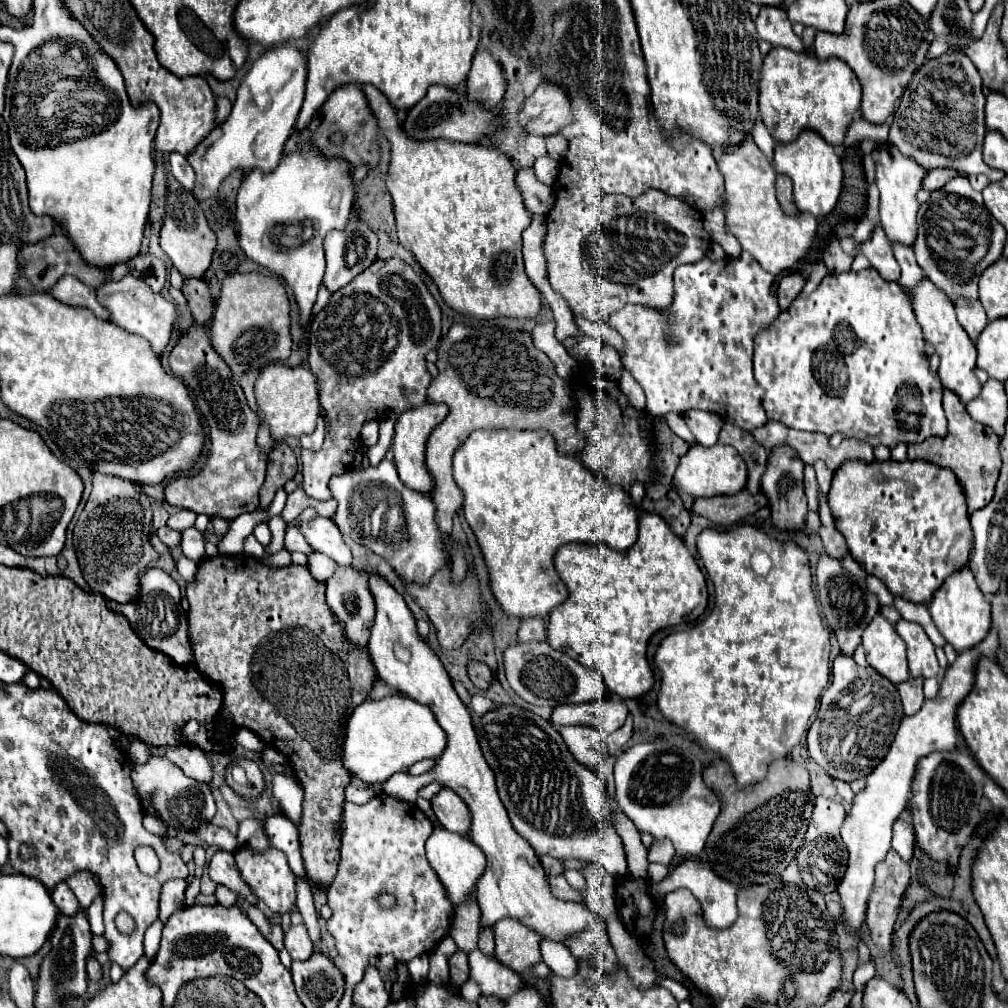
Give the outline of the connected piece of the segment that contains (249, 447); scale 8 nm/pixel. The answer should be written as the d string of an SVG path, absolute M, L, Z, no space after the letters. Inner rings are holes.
M193 326L173 348L171 358L169 358L171 370L173 374L177 374L179 378L183 378L183 382L187 382L189 390L195 392L195 400L201 404L197 404L199 412L203 414L203 418L209 424L209 432L211 432L211 452L209 452L209 460L207 464L201 468L199 474L195 476L181 476L177 480L171 480L165 488L165 500L171 506L183 508L183 510L191 510L195 514L207 514L209 518L225 518L225 520L235 520L239 514L243 512L255 512L259 506L259 488L265 482L265 454L263 450L257 446L257 428L259 428L259 418L257 414L249 408L245 394L237 382L237 378L233 376L233 372L229 370L229 366L223 362L223 358L215 352L215 348L209 342L209 334L205 328L201 326Z

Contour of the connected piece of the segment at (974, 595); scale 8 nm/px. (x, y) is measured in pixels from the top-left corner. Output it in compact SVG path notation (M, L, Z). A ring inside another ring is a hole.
M963 568L945 580L945 584L933 596L929 604L929 612L939 632L947 638L947 642L957 652L977 646L989 634L991 628L991 604L987 602L987 598L983 598L983 592L977 588L975 576L969 568Z

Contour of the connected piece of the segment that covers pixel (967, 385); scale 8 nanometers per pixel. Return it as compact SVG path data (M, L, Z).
M925 278L923 286L919 286L919 290L915 290L915 298L911 298L911 302L913 302L915 316L921 322L925 340L941 356L939 378L941 378L943 386L947 390L955 392L963 404L971 402L981 392L981 382L975 376L977 350L975 350L975 344L971 342L971 338L967 338L967 332L963 330L963 326L959 326L951 300L941 290L931 286L931 282L927 282L927 278Z

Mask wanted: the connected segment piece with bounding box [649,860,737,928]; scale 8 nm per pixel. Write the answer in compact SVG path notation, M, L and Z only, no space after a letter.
M683 860L669 876L665 876L661 882L649 882L649 892L653 898L665 896L667 890L677 890L677 888L689 888L693 896L701 902L703 906L703 916L705 922L713 928L727 928L735 922L737 918L737 886L727 882L725 878L717 876L709 866L703 866L693 860Z

